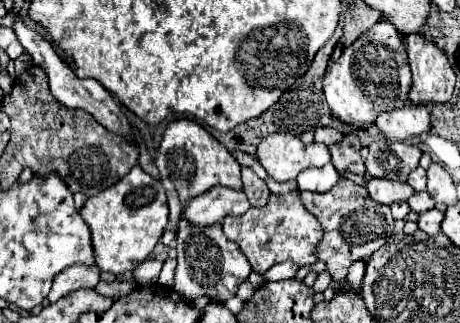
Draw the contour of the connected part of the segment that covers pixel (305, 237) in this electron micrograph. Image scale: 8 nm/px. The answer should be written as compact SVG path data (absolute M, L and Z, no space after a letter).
M300 192L282 194L282 196L272 194L272 198L264 208L250 208L242 216L224 218L222 230L228 236L228 240L240 246L250 266L256 268L270 268L276 262L286 262L286 260L292 260L298 266L314 264L316 262L314 246L322 238L320 222L302 206Z

